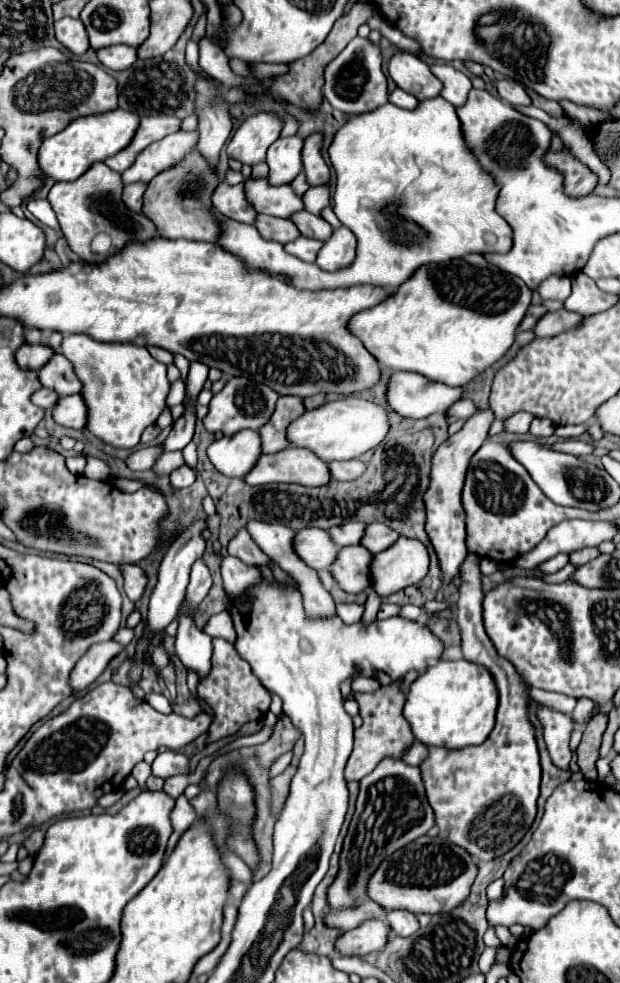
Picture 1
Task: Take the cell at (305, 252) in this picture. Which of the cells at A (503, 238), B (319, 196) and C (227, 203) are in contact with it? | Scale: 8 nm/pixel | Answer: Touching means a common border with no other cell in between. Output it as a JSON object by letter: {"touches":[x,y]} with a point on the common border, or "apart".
{"A":{"touches":[295,256]},"B":"apart","C":"apart"}

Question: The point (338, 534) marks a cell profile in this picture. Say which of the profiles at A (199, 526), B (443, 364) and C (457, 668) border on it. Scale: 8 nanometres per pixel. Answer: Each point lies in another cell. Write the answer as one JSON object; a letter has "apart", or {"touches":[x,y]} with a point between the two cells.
{"A":"apart","B":"apart","C":"apart"}

